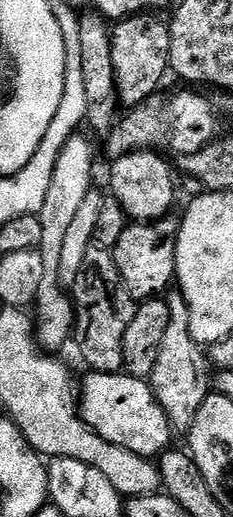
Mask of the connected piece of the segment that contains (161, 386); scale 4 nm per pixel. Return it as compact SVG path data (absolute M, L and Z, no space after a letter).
M171 290L166 293L165 299L169 306L169 326L165 330L165 339L161 342L161 355L157 357L157 366L153 366L149 383L151 393L157 398L161 410L165 410L172 429L176 433L186 434L193 426L193 418L197 418L197 410L201 410L201 402L205 402L205 398L213 391L213 368L204 345L196 342L193 338L193 330L189 330L189 306L185 302L183 293Z

